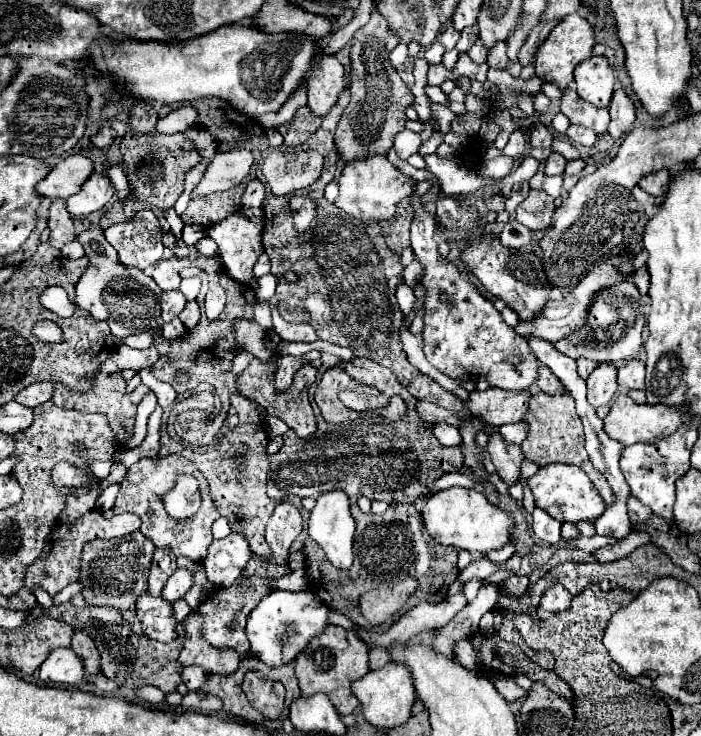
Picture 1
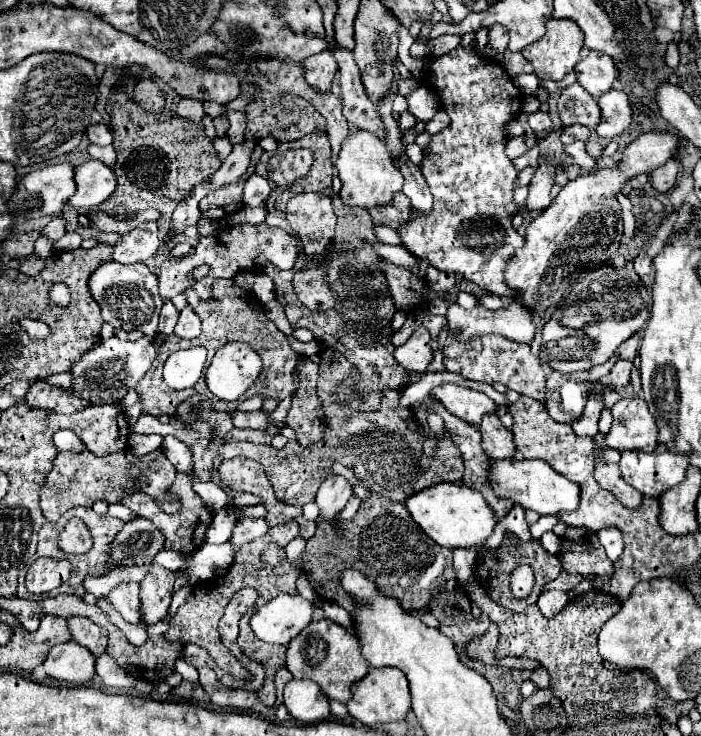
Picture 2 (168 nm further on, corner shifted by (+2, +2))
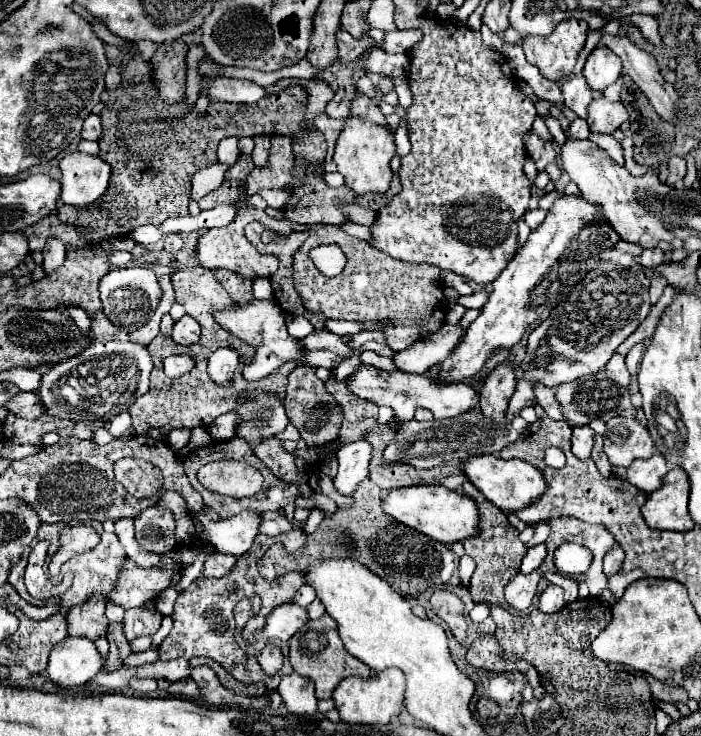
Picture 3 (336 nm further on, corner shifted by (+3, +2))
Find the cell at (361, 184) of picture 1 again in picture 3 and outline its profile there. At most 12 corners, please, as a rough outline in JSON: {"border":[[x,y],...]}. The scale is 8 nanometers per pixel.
{"border":[[348,119],[334,163],[356,195],[386,193],[394,139]]}

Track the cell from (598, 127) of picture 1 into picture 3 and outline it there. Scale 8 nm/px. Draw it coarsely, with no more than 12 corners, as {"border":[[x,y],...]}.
{"border":[[584,77],[562,85],[566,107],[580,119],[588,117],[592,89]]}

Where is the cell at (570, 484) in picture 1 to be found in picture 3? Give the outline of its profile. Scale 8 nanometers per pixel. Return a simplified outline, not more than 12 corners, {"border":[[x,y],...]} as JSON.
{"border":[[480,455],[464,475],[502,511],[526,509],[548,489],[520,459]]}

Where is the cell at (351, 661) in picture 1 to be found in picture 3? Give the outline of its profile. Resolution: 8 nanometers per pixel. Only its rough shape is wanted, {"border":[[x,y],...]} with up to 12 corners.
{"border":[[330,615],[290,641],[294,671],[330,699],[346,677],[372,671],[352,657]]}

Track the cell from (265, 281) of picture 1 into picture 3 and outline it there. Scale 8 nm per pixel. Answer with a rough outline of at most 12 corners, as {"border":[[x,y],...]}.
{"border":[[256,279],[252,291],[256,299],[274,299],[270,279]]}

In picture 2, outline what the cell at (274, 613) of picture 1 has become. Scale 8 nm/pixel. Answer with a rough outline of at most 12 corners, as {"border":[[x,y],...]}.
{"border":[[281,595],[255,611],[251,629],[287,645],[311,623],[311,601]]}

